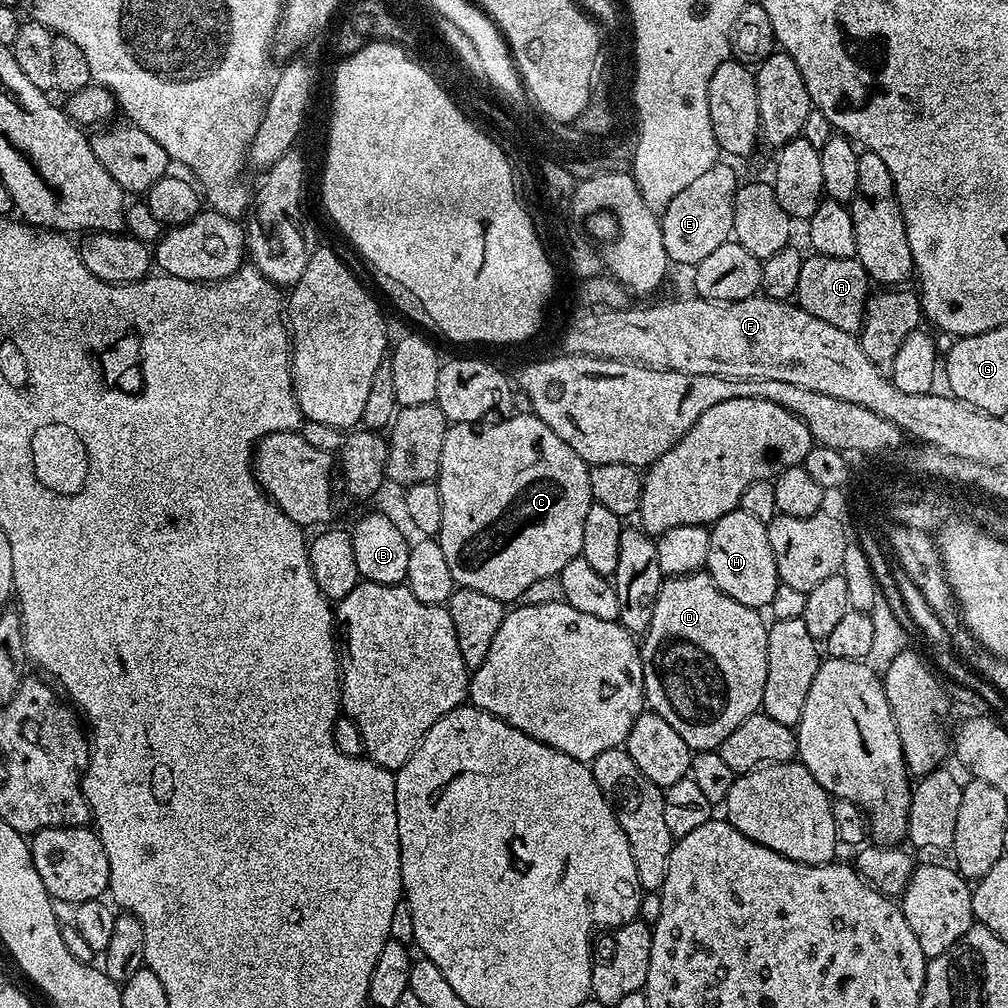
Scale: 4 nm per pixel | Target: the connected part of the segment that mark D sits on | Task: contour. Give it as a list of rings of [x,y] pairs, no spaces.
[[[707,571],[692,572],[689,576],[673,576],[665,579],[658,590],[658,598],[654,602],[654,618],[650,618],[650,626],[642,634],[639,641],[642,658],[642,678],[644,679],[644,698],[647,707],[658,714],[658,718],[666,718],[674,730],[682,737],[682,742],[696,752],[710,752],[719,749],[720,743],[731,734],[741,722],[746,722],[750,714],[761,711],[766,690],[766,642],[768,641],[768,624],[761,613],[750,606],[742,606],[742,602],[734,602],[710,579]]]

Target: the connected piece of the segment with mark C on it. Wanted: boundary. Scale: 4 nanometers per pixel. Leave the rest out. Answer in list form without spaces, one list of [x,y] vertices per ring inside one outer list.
[[[512,414],[507,418],[497,420],[500,421],[490,425],[489,428],[476,427],[471,424],[452,424],[448,429],[446,438],[442,442],[442,458],[438,477],[440,497],[442,498],[442,526],[438,539],[442,546],[442,555],[446,557],[446,563],[450,565],[450,574],[457,586],[478,590],[481,594],[490,594],[490,598],[516,602],[519,601],[522,592],[529,589],[538,578],[559,576],[560,571],[566,566],[566,562],[570,562],[574,557],[580,555],[582,526],[586,523],[586,510],[590,510],[594,501],[590,494],[590,478],[588,477],[590,465],[579,457],[546,422],[533,414]]]

